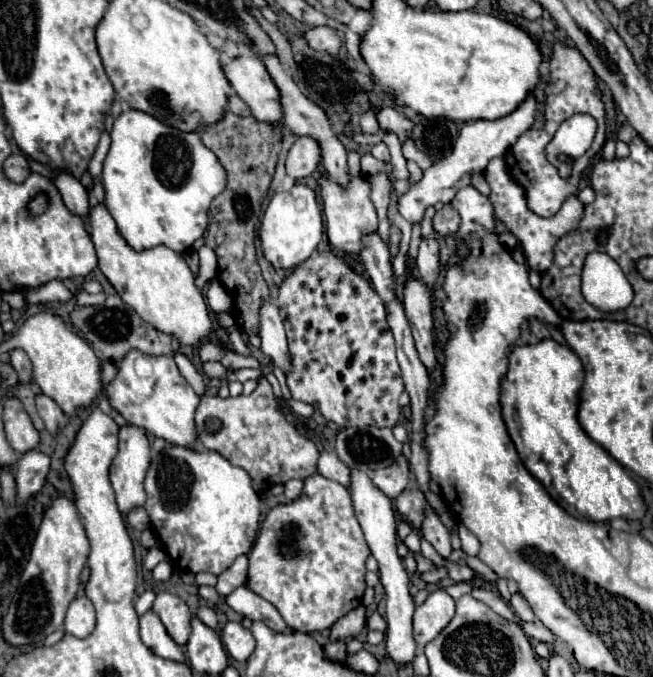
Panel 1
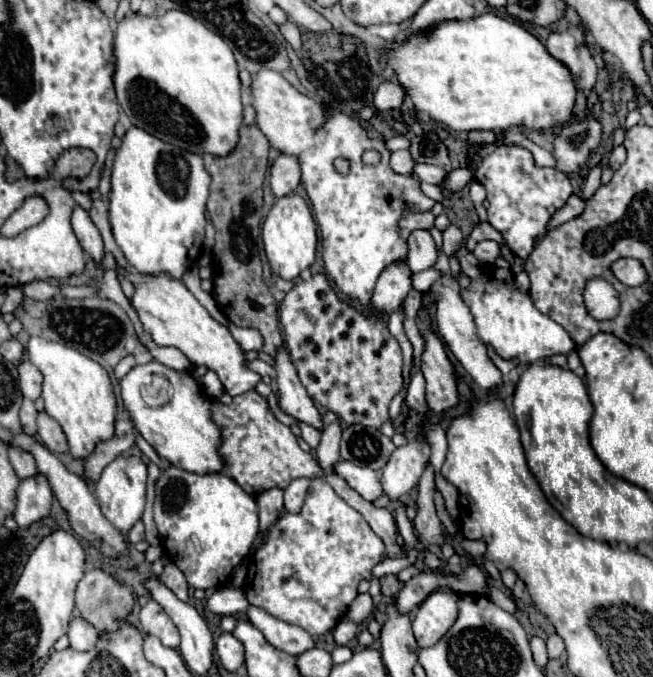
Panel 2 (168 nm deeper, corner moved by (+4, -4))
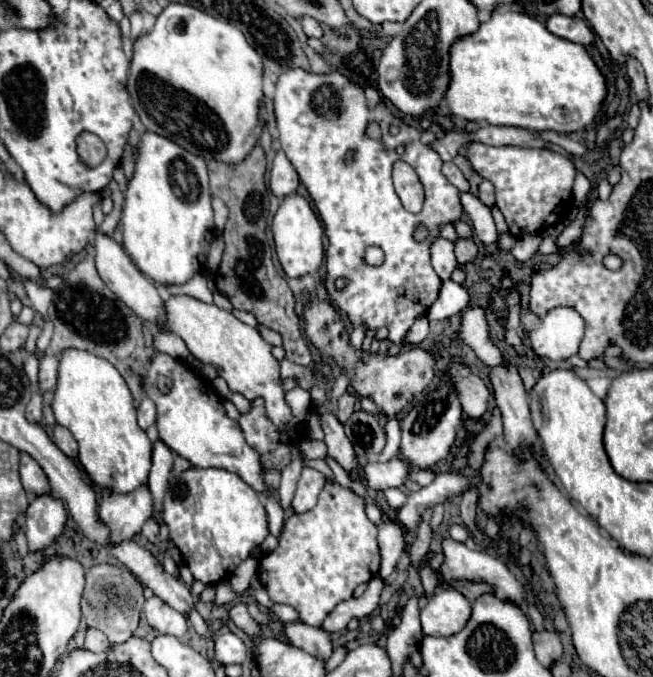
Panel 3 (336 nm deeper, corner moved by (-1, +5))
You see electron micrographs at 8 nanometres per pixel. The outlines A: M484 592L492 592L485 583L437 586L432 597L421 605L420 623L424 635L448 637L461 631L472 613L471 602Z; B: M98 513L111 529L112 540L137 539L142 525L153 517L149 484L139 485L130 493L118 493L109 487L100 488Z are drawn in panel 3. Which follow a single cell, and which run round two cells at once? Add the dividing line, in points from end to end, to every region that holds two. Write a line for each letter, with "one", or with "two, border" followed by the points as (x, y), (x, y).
A: two, border (446, 585), (457, 589), (470, 602)
B: one

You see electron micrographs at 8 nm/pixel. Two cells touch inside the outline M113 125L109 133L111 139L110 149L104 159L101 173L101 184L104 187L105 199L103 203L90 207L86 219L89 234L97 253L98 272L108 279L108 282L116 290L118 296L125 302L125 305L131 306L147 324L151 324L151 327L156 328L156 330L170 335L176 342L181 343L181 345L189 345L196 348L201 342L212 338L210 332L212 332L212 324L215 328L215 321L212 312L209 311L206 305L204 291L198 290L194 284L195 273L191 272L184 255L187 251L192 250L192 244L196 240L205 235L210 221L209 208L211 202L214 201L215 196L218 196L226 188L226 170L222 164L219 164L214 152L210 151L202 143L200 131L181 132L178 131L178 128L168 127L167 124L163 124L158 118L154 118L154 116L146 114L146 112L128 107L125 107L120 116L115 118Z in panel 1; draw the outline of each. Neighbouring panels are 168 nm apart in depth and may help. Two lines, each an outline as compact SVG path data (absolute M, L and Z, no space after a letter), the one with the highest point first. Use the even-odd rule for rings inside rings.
M125 107L120 116L115 118L114 126L109 133L111 144L107 156L104 159L103 170L101 173L101 184L104 187L105 199L103 204L106 205L106 209L114 218L116 222L118 232L122 235L122 238L128 242L129 246L132 246L134 250L142 251L152 248L153 246L164 245L167 248L182 254L183 256L187 251L192 250L192 244L199 238L205 235L207 226L210 221L209 208L211 202L214 201L215 196L218 196L226 188L227 173L222 164L219 164L218 158L216 158L214 152L206 148L206 145L202 143L200 137L200 131L181 132L178 128L168 127L167 124L163 124L162 121L146 112L131 109Z
M96 204L91 206L86 219L89 234L94 243L98 258L98 272L108 279L108 282L116 290L118 296L125 302L125 305L137 312L147 324L156 330L165 332L181 343L181 345L189 345L197 347L201 342L210 340L210 332L212 332L212 324L215 328L215 321L212 312L209 311L204 291L198 290L194 284L195 273L191 272L185 257L164 245L153 246L147 250L137 251L128 245L128 242L122 238L114 218L106 209L106 205Z

